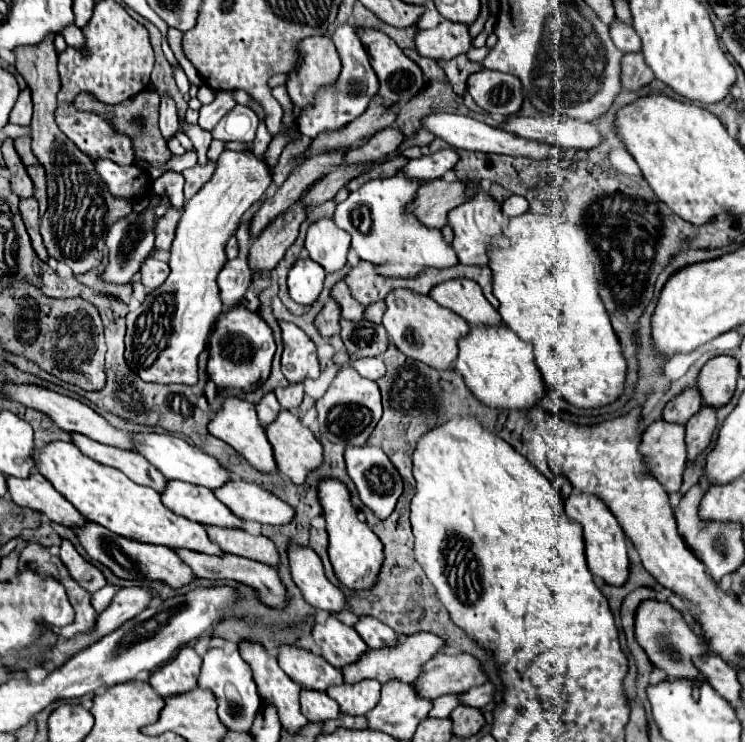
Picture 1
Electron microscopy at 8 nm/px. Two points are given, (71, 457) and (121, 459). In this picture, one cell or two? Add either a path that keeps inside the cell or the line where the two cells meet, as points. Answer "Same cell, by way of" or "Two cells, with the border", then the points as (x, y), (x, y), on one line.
Two cells, with the border (72, 441), (85, 456), (89, 456), (95, 462), (100, 462), (103, 466), (110, 466), (120, 470), (135, 484), (148, 486), (160, 495)

